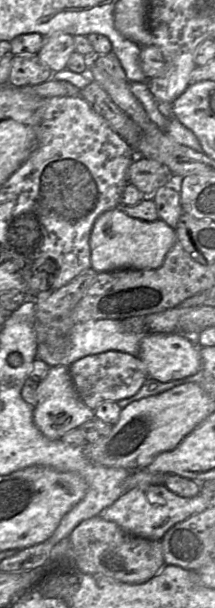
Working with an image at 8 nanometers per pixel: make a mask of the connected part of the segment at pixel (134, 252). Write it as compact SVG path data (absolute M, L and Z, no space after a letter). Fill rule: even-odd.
M116 207L101 214L93 224L89 241L91 267L98 273L120 269L156 269L177 241L175 229L161 219L143 221L128 216L122 207Z

